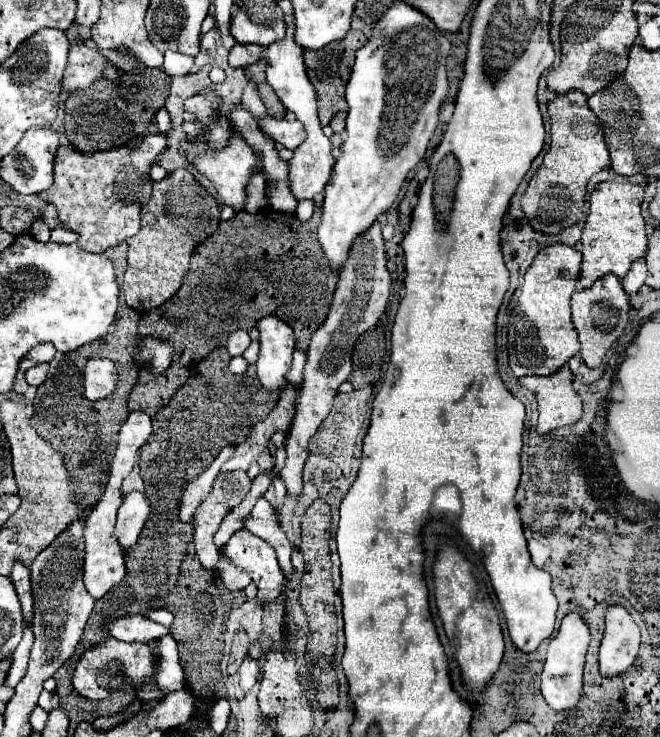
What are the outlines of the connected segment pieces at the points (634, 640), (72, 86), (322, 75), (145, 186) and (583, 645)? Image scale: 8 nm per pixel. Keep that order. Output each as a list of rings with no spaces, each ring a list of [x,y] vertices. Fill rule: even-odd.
[[[611,604],[605,614],[605,632],[599,648],[599,672],[605,678],[623,674],[639,652],[639,628],[629,612]]]
[[[73,46],[69,48],[69,64],[65,68],[65,76],[63,76],[63,88],[69,92],[81,90],[91,86],[99,76],[109,78],[109,80],[117,80],[117,72],[115,66],[103,58],[99,52],[91,52],[91,48],[87,46]]]
[[[349,30],[349,34],[341,42],[331,42],[325,46],[325,50],[305,50],[305,68],[311,84],[315,86],[317,92],[317,110],[319,110],[319,120],[321,126],[327,126],[331,118],[337,112],[347,112],[347,102],[345,102],[345,86],[351,76],[351,68],[355,62],[355,52],[365,46],[367,38],[361,30]]]
[[[151,134],[133,150],[121,146],[95,154],[81,154],[69,146],[59,146],[55,156],[55,182],[39,196],[56,207],[65,226],[79,234],[77,244],[81,248],[105,252],[139,232],[139,210],[151,194],[149,170],[165,144],[165,136]]]
[[[569,612],[557,630],[557,634],[549,640],[547,646],[547,660],[543,664],[543,674],[541,674],[541,694],[545,702],[561,712],[561,710],[571,710],[579,698],[581,698],[581,688],[583,688],[583,664],[585,664],[585,654],[591,642],[589,626],[583,622],[579,612]]]

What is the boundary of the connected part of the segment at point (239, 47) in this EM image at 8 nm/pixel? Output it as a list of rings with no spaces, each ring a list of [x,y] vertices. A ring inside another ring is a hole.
[[[235,44],[229,52],[229,66],[233,68],[245,68],[255,64],[257,60],[261,60],[261,46],[243,46],[243,44]]]

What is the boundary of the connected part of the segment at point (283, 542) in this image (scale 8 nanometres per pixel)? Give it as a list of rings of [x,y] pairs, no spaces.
[[[265,498],[257,500],[253,512],[245,520],[245,528],[249,532],[253,532],[255,536],[263,538],[265,542],[269,542],[275,548],[279,566],[281,566],[285,578],[291,580],[291,552],[293,552],[293,546],[291,546],[287,534],[283,532],[281,524],[275,516],[275,510],[269,506],[269,502]]]

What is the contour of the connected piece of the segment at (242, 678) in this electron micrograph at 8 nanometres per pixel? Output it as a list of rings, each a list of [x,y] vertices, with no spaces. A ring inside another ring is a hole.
[[[245,658],[239,668],[239,684],[241,684],[243,692],[249,692],[255,686],[259,674],[261,674],[261,662]]]

